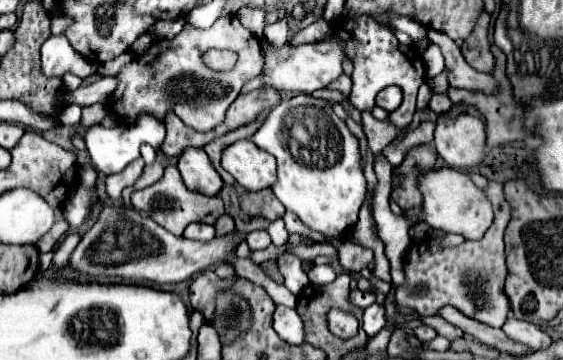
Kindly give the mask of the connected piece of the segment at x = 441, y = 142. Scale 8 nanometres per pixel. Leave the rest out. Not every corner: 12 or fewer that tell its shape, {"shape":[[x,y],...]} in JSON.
{"shape":[[439,118],[437,154],[457,170],[485,158],[485,124]]}

